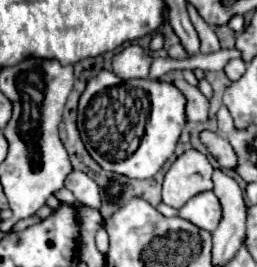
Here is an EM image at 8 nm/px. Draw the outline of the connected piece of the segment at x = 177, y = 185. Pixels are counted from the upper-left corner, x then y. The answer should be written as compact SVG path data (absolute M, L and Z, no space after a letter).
M186 150L164 176L162 202L180 210L192 196L212 190L212 164L198 150Z

